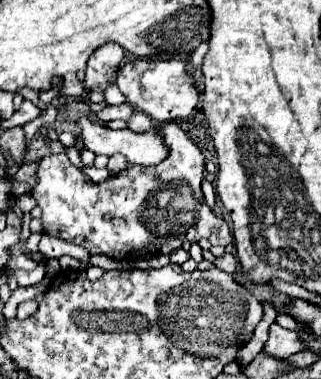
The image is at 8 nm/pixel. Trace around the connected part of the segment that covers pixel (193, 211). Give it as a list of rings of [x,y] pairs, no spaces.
[[[140,110],[127,122],[127,127],[134,132],[154,130],[164,138],[166,148],[170,150],[166,160],[158,166],[128,166],[118,176],[110,176],[106,182],[92,184],[70,160],[66,154],[50,154],[40,160],[38,168],[38,184],[32,190],[38,206],[42,208],[42,224],[44,232],[50,236],[58,236],[66,242],[78,244],[86,248],[92,256],[102,254],[114,260],[124,260],[130,254],[164,254],[170,256],[174,250],[182,248],[186,240],[198,242],[200,238],[210,240],[214,246],[232,244],[232,234],[224,218],[218,218],[208,204],[204,202],[204,194],[200,190],[200,182],[204,178],[204,158],[200,148],[190,140],[190,136],[182,130],[178,122],[156,124],[152,118],[142,114]]]

